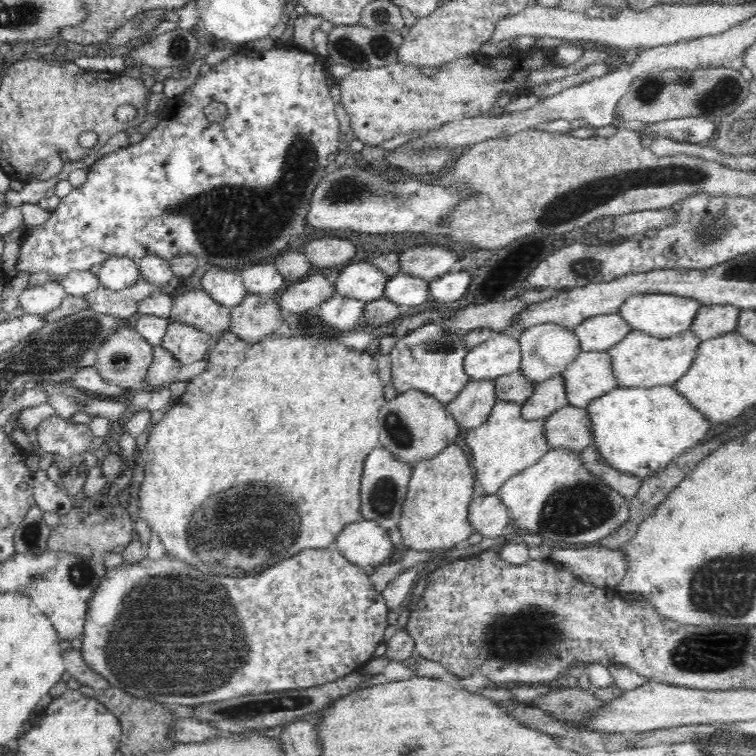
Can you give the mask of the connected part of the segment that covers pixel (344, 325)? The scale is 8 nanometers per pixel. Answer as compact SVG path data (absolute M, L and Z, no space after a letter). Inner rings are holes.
M337 295L320 304L320 308L315 314L324 326L328 326L336 332L346 333L357 329L364 305L366 303L362 300Z

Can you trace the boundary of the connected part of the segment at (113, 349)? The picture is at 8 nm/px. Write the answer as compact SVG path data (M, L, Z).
M119 328L97 348L94 368L109 383L136 389L153 361L153 346L135 328Z

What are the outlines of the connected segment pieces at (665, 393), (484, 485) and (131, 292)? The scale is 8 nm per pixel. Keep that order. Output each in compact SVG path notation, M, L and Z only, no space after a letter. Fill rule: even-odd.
M673 385L616 387L585 407L590 412L594 444L605 463L620 472L648 478L666 468L672 460L704 440L711 421L692 406Z
M497 400L497 404L492 408L488 420L479 427L468 429L466 434L466 444L472 450L473 463L477 473L475 474L476 490L482 494L497 494L499 488L507 482L511 476L522 472L524 469L536 464L538 460L550 450L546 439L546 420L524 420L522 417L523 404L520 402L508 402Z
M140 276L138 281L131 288L124 288L120 291L112 291L104 286L86 294L88 301L87 308L92 313L112 315L118 319L128 319L134 314L138 314L138 305L148 296L160 293L162 286L146 281Z

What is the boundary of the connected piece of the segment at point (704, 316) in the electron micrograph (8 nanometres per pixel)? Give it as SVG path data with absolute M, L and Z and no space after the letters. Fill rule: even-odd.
M733 304L703 305L692 321L692 333L700 340L714 339L736 330L740 308Z

